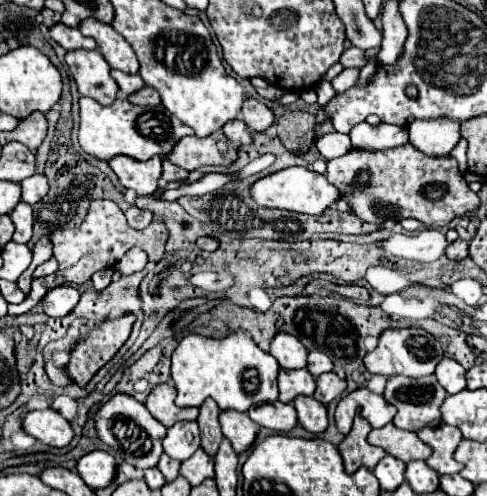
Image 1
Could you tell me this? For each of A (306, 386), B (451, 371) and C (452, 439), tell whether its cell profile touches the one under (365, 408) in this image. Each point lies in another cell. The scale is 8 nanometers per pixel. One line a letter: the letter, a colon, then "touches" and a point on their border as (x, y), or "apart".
A: apart
B: apart
C: apart

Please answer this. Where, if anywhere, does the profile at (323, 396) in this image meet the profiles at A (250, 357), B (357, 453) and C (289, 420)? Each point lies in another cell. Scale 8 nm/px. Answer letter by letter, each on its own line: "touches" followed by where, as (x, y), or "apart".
A: apart
B: apart
C: apart

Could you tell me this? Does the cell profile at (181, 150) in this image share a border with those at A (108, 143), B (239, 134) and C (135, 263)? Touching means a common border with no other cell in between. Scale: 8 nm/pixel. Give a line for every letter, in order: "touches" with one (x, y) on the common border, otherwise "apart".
A: touches (176, 143)
B: touches (228, 138)
C: apart

